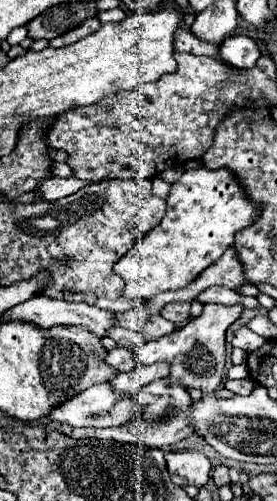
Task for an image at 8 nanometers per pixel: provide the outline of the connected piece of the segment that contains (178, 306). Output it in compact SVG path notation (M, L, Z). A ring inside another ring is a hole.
M170 302L162 308L160 312L166 320L178 324L186 324L188 322L188 314L190 314L190 302Z

